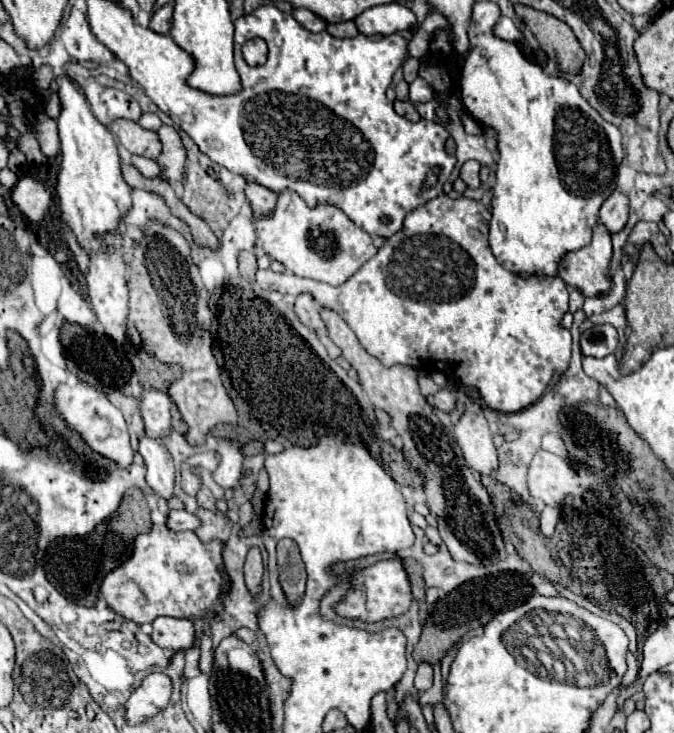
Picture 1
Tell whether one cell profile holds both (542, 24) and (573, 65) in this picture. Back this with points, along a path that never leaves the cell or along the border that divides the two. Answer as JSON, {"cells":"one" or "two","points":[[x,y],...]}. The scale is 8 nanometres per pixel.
{"cells":"one","points":[[558,43]]}

